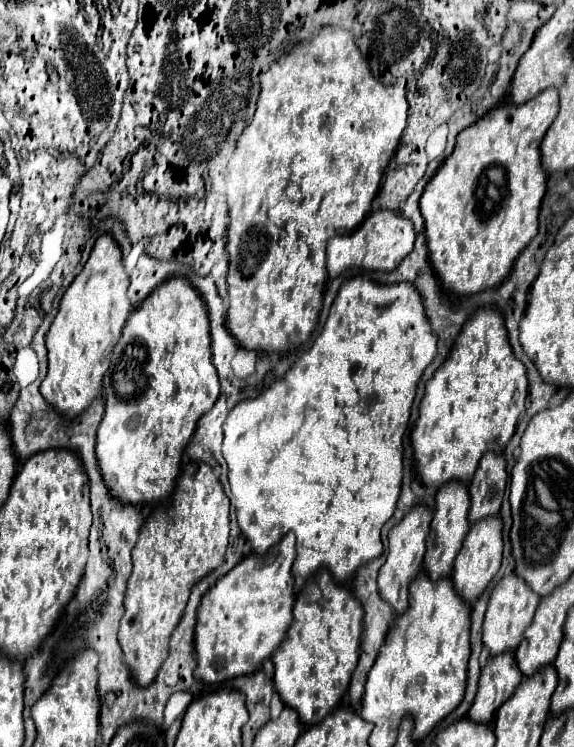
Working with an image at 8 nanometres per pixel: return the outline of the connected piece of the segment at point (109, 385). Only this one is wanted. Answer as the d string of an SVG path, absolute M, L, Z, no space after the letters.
M173 276L167 278L161 286L157 286L143 302L139 308L135 308L131 312L131 316L127 318L125 326L123 326L123 334L113 350L113 358L111 358L111 366L103 376L103 392L105 392L105 414L101 420L101 426L97 430L97 462L99 462L99 470L101 476L105 480L105 486L109 488L111 496L125 502L125 504L141 504L141 502L153 502L153 500L169 500L173 488L175 488L175 480L179 476L179 462L181 462L181 454L185 450L185 446L189 444L195 426L197 426L197 418L201 418L203 412L207 412L215 400L219 398L219 380L217 380L217 370L211 364L211 338L209 338L209 318L207 318L207 306L203 306L203 298L199 296L199 292L187 282L187 278L183 276Z

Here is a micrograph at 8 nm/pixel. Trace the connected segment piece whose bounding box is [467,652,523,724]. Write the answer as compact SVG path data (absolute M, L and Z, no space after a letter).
M503 652L497 656L491 656L487 664L481 668L479 676L479 690L475 696L475 702L469 710L469 718L475 722L489 724L499 710L499 706L509 700L517 684L521 682L523 674L517 666L513 652Z

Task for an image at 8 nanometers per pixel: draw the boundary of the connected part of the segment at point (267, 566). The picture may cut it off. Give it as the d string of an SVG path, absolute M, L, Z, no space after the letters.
M287 534L267 554L243 558L231 572L221 576L213 588L209 588L197 610L197 628L195 628L195 656L197 656L195 676L199 680L223 682L243 674L251 674L261 666L261 662L269 654L277 650L279 642L285 638L287 628L293 620L291 614L295 602L293 574L291 574L293 558L295 558L295 536Z

